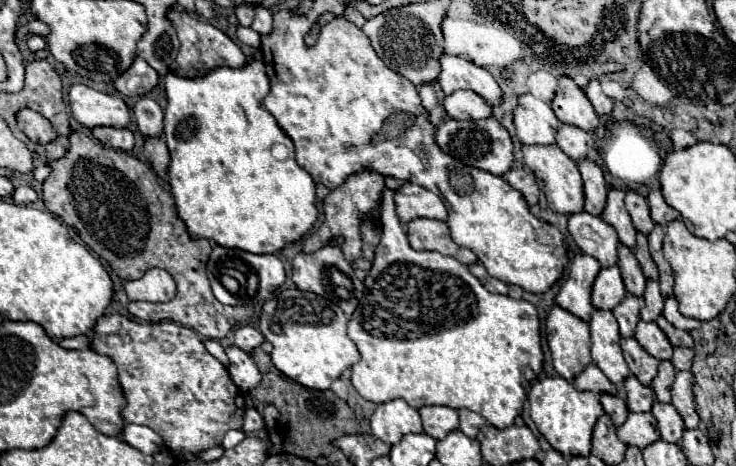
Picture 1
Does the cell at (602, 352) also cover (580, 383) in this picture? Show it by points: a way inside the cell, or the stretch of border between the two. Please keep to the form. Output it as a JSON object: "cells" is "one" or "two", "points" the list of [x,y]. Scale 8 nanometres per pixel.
{"cells":"two","points":[[592,362],[620,388]]}

